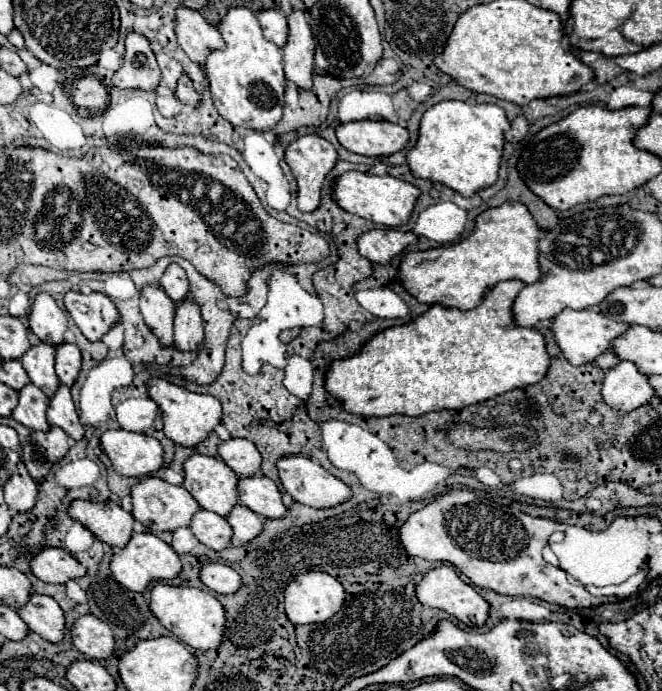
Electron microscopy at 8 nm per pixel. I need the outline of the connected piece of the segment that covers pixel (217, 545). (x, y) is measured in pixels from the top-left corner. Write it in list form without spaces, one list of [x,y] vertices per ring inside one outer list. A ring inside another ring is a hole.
[[[203,508],[197,510],[193,514],[189,528],[199,542],[203,542],[205,546],[209,546],[213,550],[223,550],[231,544],[229,540],[231,540],[233,530],[231,530],[229,522],[215,512],[209,512],[209,510],[203,510]]]

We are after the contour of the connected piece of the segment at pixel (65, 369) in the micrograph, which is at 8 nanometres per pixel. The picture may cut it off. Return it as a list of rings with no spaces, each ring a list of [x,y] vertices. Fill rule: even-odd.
[[[63,342],[57,346],[57,356],[55,356],[55,370],[57,376],[63,384],[73,386],[79,370],[81,370],[81,352],[77,344]]]

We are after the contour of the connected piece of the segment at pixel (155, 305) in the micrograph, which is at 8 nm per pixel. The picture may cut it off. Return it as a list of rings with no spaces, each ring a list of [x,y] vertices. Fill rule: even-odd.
[[[147,284],[141,290],[141,314],[161,344],[173,344],[175,308],[175,302],[169,300],[161,286]]]

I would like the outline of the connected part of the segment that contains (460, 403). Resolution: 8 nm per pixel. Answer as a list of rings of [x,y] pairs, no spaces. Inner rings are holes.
[[[519,280],[499,282],[473,310],[461,312],[435,304],[425,314],[413,318],[407,324],[391,326],[373,334],[357,354],[331,360],[329,372],[325,374],[325,390],[333,398],[341,400],[341,408],[351,414],[423,416],[427,412],[449,408],[463,410],[465,406],[485,402],[513,388],[537,384],[549,368],[549,356],[545,350],[545,340],[537,330],[513,326],[511,306],[523,286],[525,284]]]

